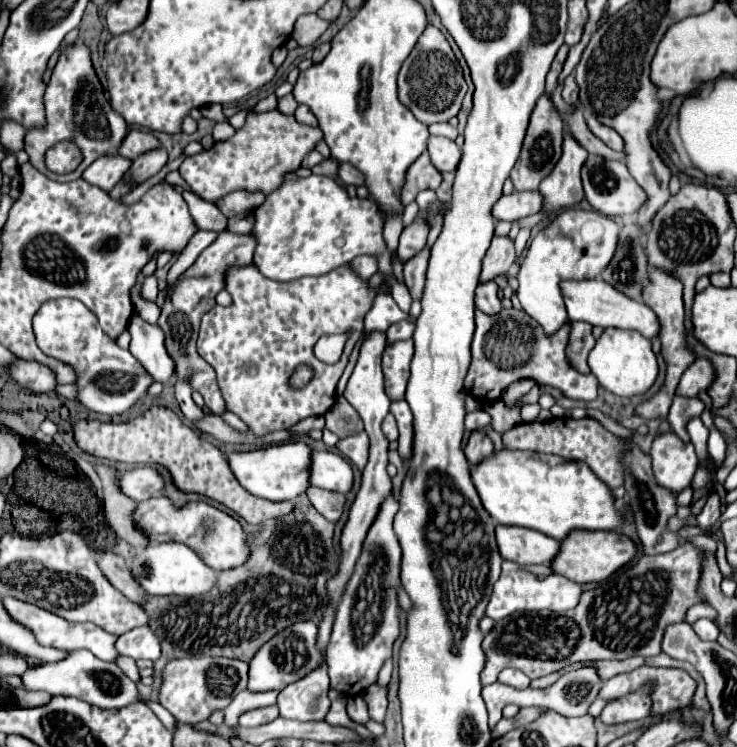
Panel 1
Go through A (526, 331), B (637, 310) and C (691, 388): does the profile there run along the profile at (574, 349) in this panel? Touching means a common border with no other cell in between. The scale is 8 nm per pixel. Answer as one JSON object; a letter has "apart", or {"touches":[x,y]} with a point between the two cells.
{"A":{"touches":[568,356]},"B":{"touches":[582,321]},"C":"apart"}

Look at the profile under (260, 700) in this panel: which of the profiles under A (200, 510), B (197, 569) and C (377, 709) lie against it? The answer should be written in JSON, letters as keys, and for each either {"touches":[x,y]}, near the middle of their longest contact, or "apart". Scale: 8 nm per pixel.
{"A":"apart","B":"apart","C":"apart"}

